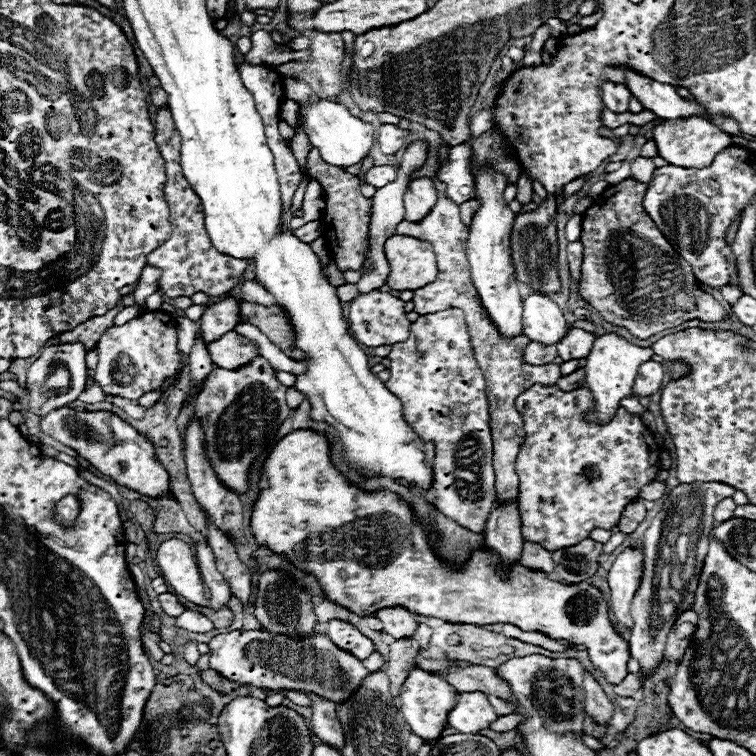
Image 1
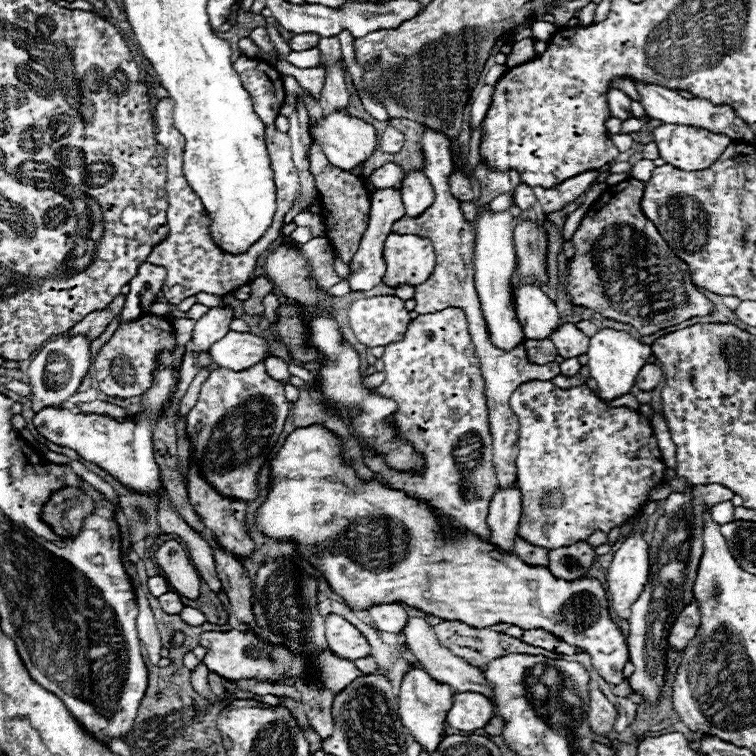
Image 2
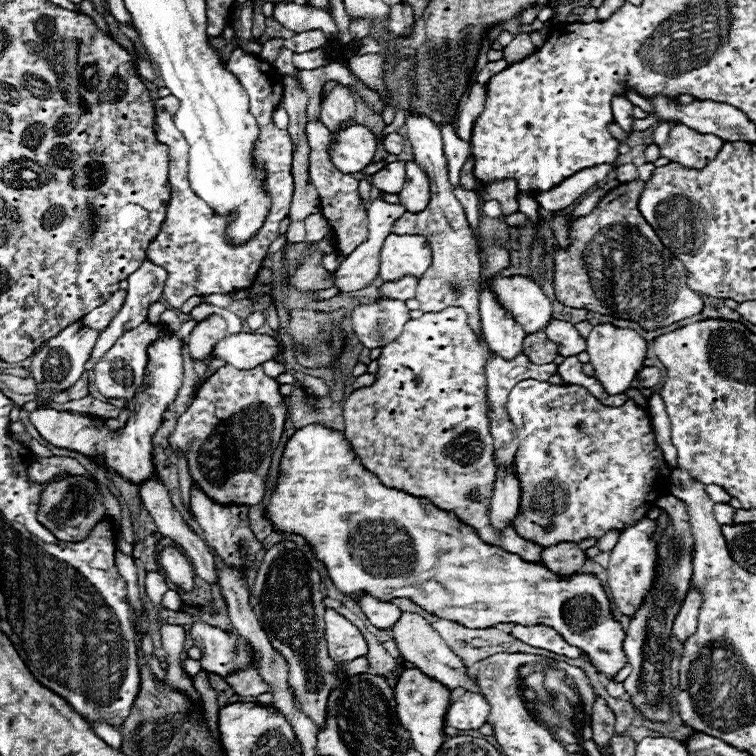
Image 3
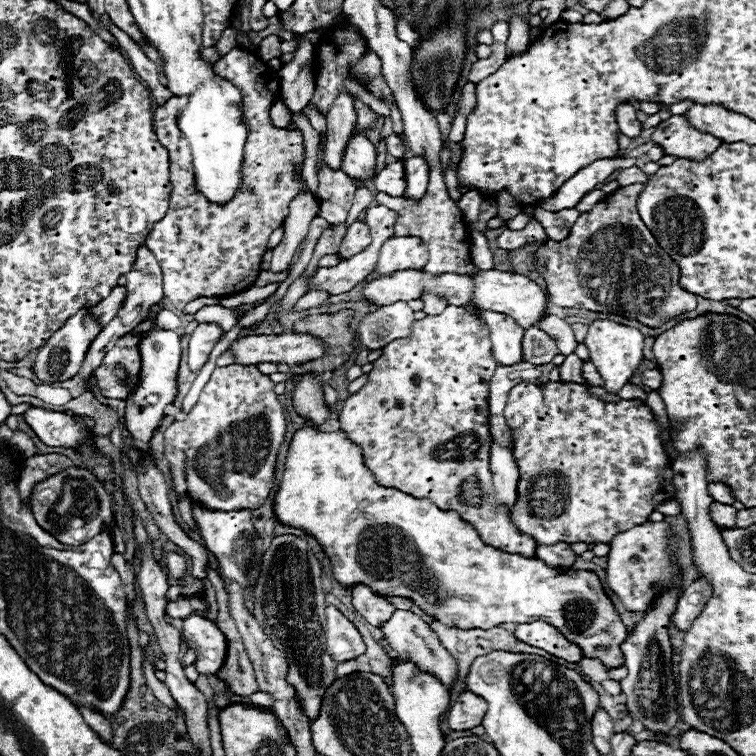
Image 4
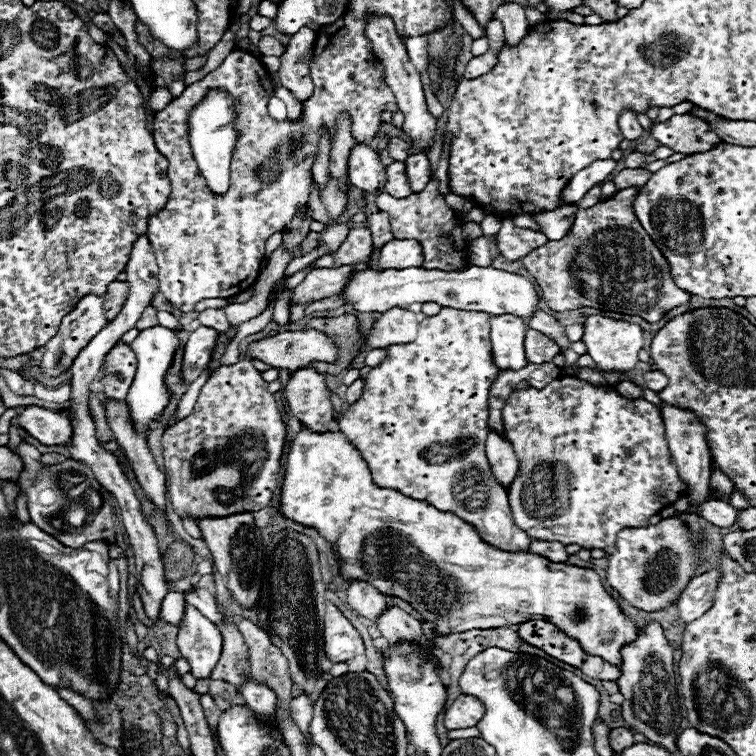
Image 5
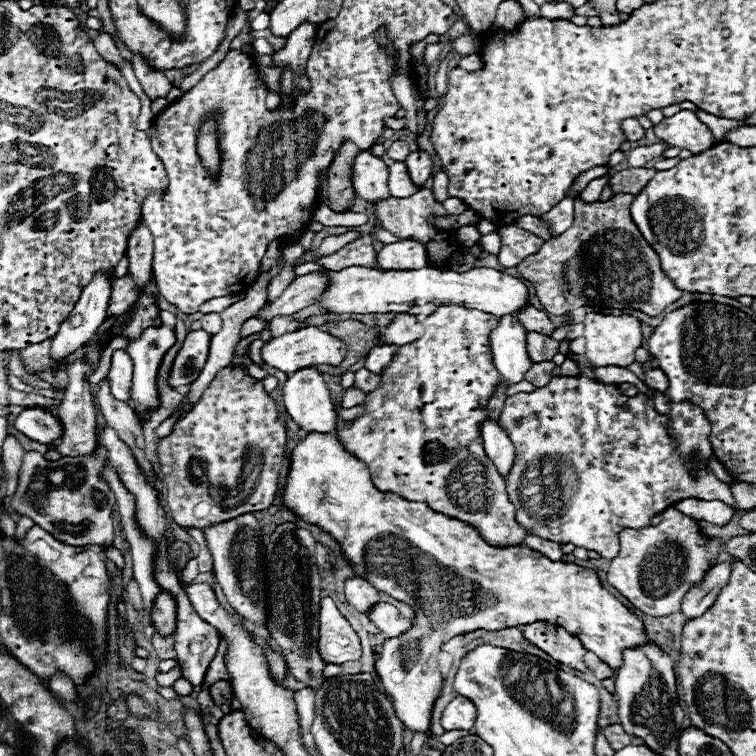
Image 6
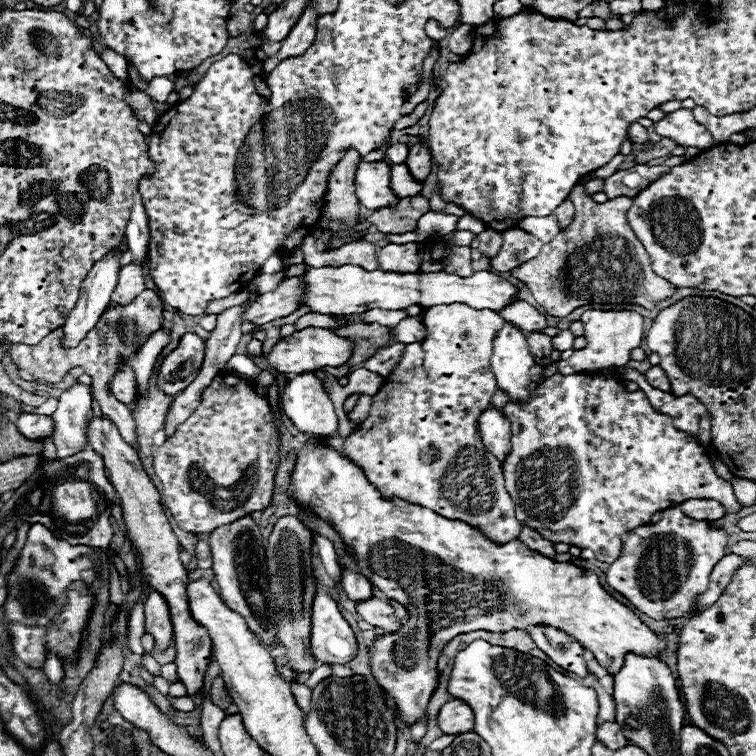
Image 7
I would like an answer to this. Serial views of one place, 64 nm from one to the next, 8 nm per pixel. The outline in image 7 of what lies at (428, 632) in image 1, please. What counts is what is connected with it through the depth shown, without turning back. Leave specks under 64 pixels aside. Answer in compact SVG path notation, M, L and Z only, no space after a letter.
M372 596L368 600L360 600L354 604L356 612L360 614L362 620L366 620L372 626L380 626L386 632L394 632L400 628L400 620L394 616L394 608L390 604L386 604L384 600Z

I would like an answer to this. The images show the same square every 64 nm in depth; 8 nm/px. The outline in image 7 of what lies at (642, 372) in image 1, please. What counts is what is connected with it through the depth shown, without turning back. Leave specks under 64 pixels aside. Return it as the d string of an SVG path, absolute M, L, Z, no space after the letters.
M652 366L650 370L646 370L646 380L654 386L660 388L662 392L670 392L670 380L666 376L666 372L660 366Z

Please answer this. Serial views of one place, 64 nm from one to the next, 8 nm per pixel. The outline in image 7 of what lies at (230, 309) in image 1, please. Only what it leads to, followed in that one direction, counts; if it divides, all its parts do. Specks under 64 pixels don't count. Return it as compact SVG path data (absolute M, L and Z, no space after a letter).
M184 334L176 350L172 350L160 364L158 386L164 394L176 396L200 372L204 360L204 342L196 334Z

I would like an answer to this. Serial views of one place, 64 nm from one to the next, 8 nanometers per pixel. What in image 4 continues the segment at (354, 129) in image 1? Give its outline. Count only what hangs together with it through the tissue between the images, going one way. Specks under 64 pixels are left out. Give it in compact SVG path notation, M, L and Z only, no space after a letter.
M354 134L342 158L342 170L354 180L368 182L376 176L374 166L376 166L376 148L366 136Z

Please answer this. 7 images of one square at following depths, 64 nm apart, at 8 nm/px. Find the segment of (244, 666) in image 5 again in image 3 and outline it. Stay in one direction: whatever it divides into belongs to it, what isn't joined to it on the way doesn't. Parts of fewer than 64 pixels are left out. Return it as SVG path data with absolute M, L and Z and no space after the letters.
M254 666L236 670L228 676L224 676L224 680L234 688L234 692L238 696L258 696L258 694L268 692L268 684L264 684L264 680L258 676Z

